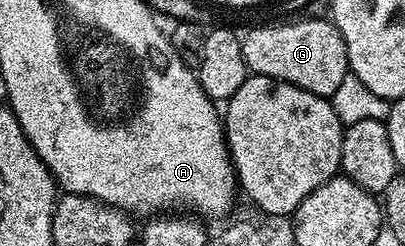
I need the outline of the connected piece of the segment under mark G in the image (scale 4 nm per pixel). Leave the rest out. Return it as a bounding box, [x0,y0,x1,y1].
[240,17,350,97]

